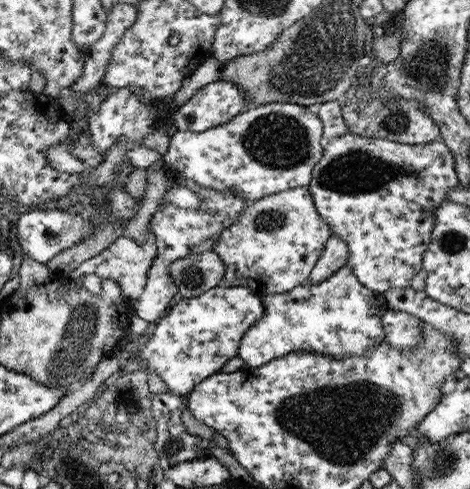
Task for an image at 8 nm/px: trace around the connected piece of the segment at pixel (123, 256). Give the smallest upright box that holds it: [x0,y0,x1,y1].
[60,225,155,302]

